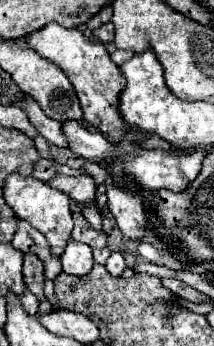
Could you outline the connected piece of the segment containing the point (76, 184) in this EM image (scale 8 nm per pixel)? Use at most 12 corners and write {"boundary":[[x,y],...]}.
{"boundary":[[60,175],[52,185],[80,205],[96,201],[90,175]]}

